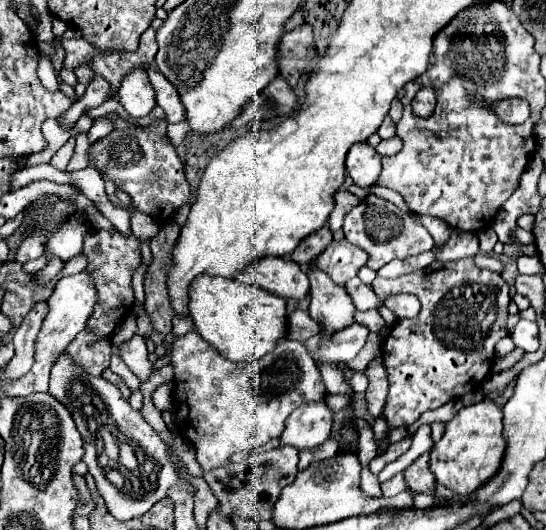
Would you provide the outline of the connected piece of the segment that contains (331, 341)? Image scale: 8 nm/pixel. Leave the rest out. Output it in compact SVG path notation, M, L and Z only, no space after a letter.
M350 324L344 330L338 330L330 336L312 336L308 338L306 350L312 360L320 364L348 364L364 346L368 328L360 324Z

